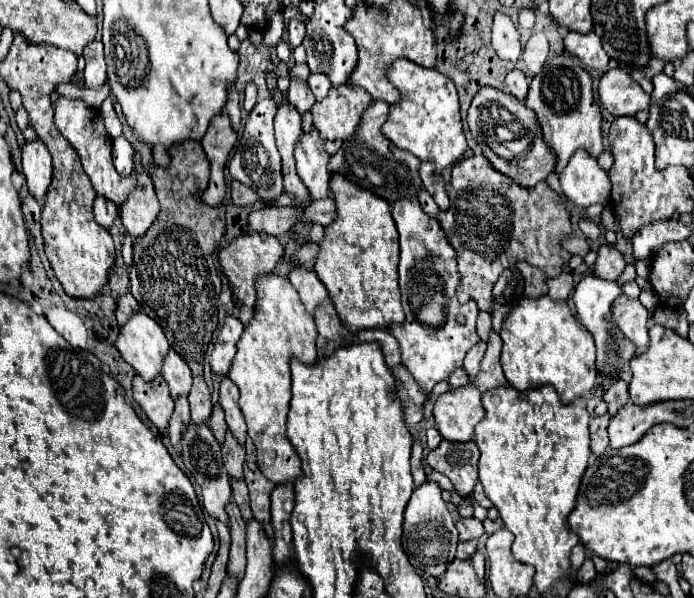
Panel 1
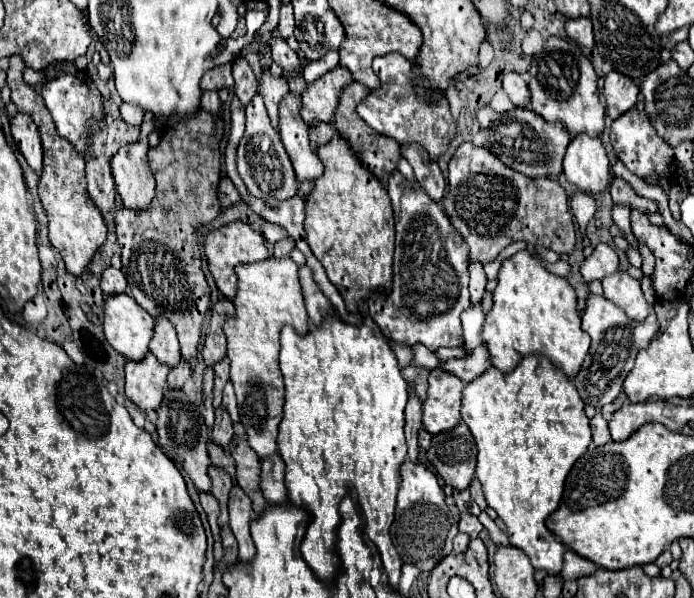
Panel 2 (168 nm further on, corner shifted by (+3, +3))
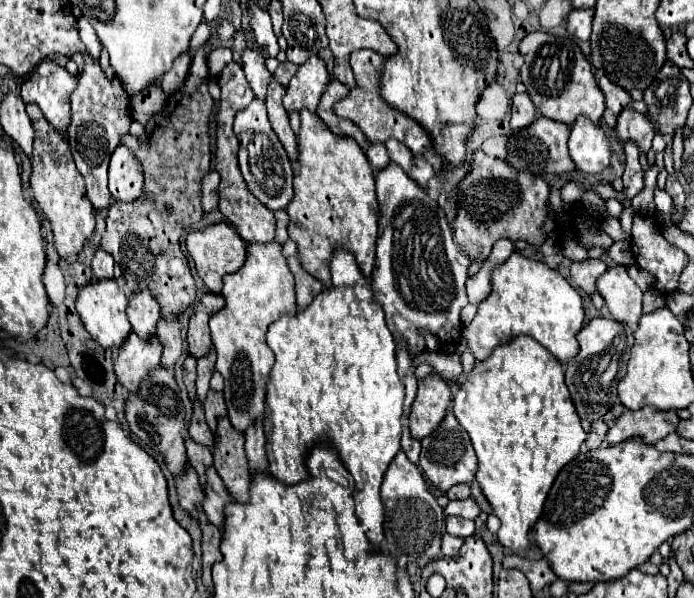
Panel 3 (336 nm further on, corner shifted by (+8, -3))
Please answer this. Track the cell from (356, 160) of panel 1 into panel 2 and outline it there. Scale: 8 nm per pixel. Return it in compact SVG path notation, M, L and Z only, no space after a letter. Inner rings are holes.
M352 83L344 89L342 93L342 103L338 105L336 109L336 117L334 117L334 127L338 131L340 137L344 137L350 145L350 149L354 151L354 155L358 157L358 161L380 181L386 181L396 169L398 169L398 161L402 159L402 153L400 153L400 145L394 141L394 139L388 139L388 137L382 137L380 133L374 133L374 129L370 129L366 125L366 121L362 121L356 113L356 107L366 101L366 97L370 95L370 89L366 89L364 85L358 85L358 83Z

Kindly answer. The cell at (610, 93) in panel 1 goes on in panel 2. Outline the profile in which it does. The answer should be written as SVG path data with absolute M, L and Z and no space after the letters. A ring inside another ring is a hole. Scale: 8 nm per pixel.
M612 71L606 75L602 93L606 97L606 112L614 120L636 105L640 89L630 77Z

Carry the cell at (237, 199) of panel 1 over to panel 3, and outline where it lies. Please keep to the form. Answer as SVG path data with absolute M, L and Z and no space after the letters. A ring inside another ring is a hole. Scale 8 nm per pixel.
M209 171L201 179L201 205L203 205L203 211L207 213L217 209L217 187L219 187L219 173Z

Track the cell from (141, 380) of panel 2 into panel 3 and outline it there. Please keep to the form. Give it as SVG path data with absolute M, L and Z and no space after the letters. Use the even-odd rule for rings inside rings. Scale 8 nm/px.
M133 331L121 343L115 355L115 375L119 377L125 391L137 391L141 379L159 365L163 345L157 339L141 339Z

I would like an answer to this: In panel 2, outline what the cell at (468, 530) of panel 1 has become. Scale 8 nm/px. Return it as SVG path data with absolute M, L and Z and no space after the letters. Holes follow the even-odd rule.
M462 513L462 515L460 515L458 529L460 529L462 533L468 533L468 535L478 535L484 527L482 527L482 523L478 521L478 517L474 517L474 515L470 515L470 513Z

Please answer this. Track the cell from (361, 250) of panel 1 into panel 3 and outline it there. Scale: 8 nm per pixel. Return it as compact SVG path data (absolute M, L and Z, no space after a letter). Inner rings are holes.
M301 109L301 129L297 135L297 145L299 145L299 159L295 165L295 177L293 177L293 199L287 205L287 215L289 215L289 237L297 243L297 257L307 273L311 273L315 279L323 281L325 287L331 283L329 275L329 259L335 251L337 245L349 249L355 253L359 269L371 277L373 267L375 267L375 239L377 239L377 197L375 197L375 179L373 179L373 169L367 161L367 155L363 149L353 141L345 137L333 135L321 119L317 119L315 113Z

